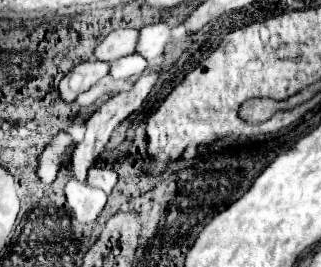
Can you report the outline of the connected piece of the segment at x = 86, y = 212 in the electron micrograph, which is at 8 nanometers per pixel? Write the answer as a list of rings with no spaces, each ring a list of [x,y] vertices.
[[[74,178],[66,184],[66,198],[74,218],[82,224],[96,222],[100,210],[106,204],[106,194],[102,190],[92,188],[86,182],[78,182]]]

